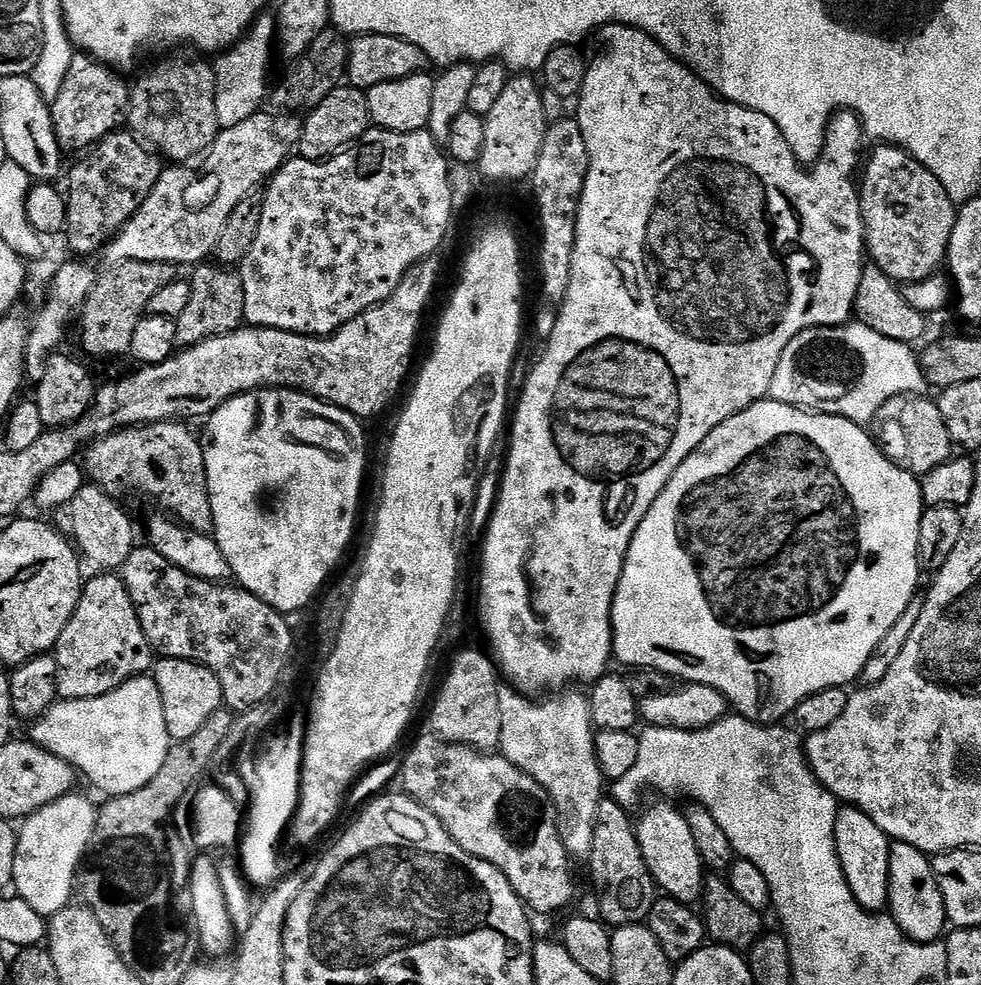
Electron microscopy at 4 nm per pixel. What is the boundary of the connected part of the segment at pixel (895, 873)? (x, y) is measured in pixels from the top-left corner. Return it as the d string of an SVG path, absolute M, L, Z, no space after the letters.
M896 842L890 850L887 911L904 935L919 944L939 941L945 935L948 915L942 902L942 890L938 890L938 882L934 878L931 859L909 844Z

